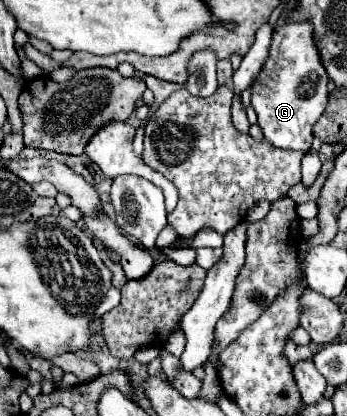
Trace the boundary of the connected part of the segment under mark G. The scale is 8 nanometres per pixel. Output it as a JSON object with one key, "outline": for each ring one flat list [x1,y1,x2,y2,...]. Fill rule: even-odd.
{"outline":[[281,24,273,32,269,58,261,74,251,84,251,104,257,112,265,138,287,150,307,152,311,148,311,128,327,106,327,72,311,40,311,24]]}

